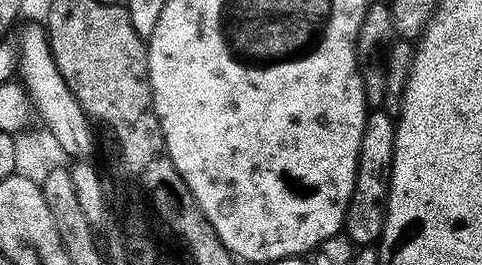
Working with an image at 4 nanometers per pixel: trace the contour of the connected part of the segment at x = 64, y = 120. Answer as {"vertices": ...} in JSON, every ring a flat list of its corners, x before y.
{"vertices":[[30,23,19,39,18,71,21,83,26,89,36,115,44,121,44,129,48,130,57,141,62,155,73,160,88,159,97,149,97,136,85,110,77,97,71,92,70,86,63,80,58,66,54,62,49,46,49,37,40,23]]}

